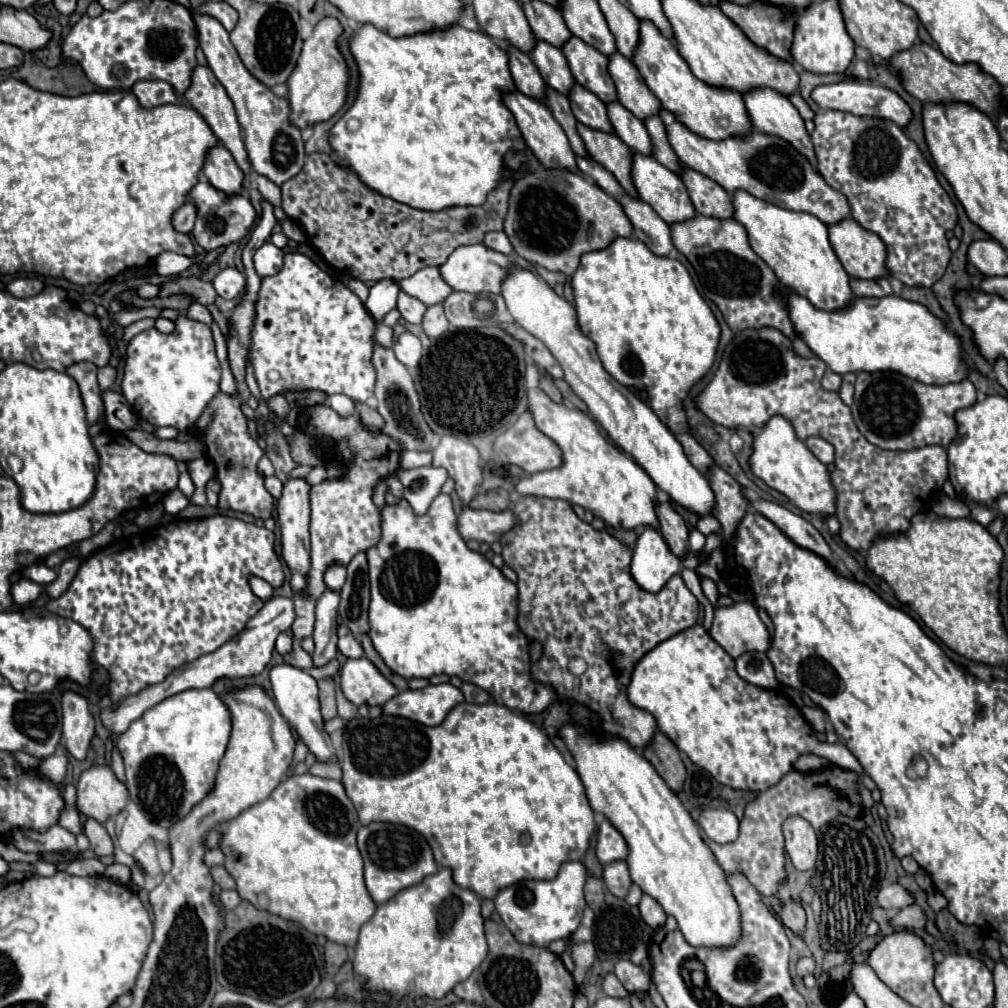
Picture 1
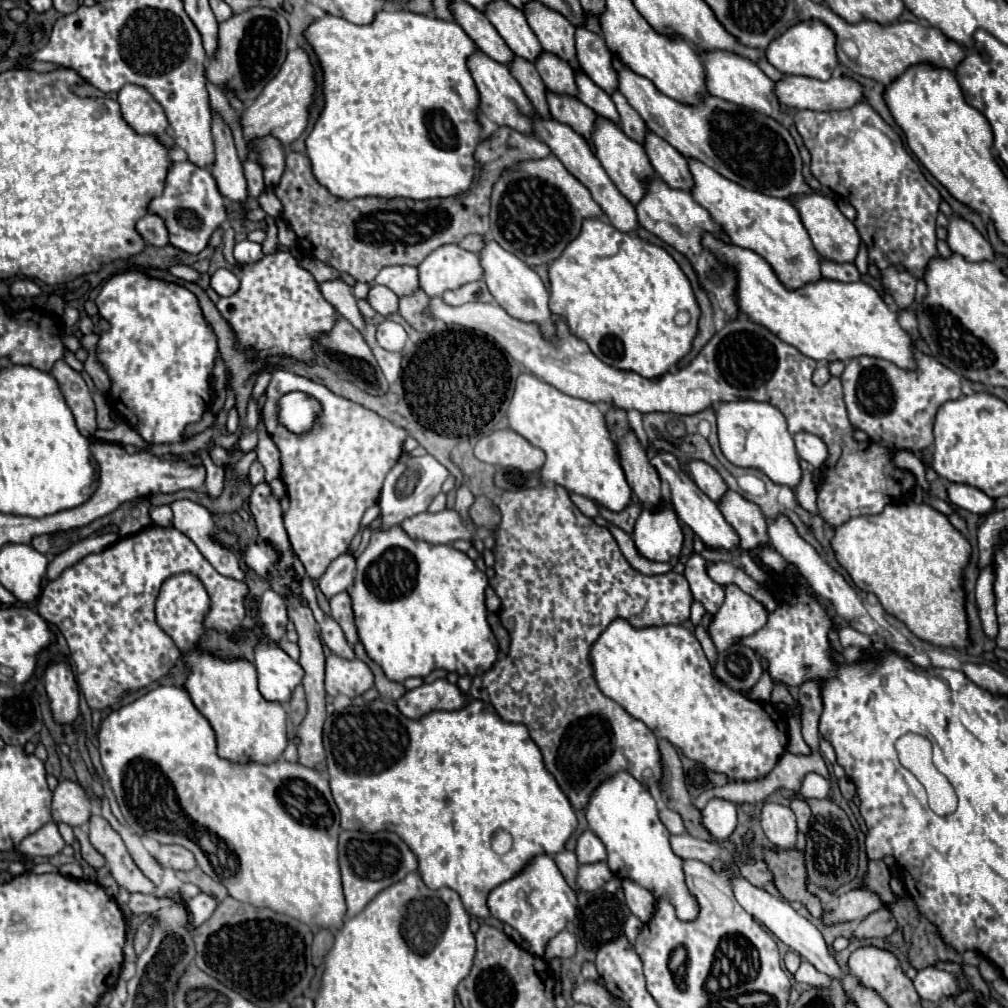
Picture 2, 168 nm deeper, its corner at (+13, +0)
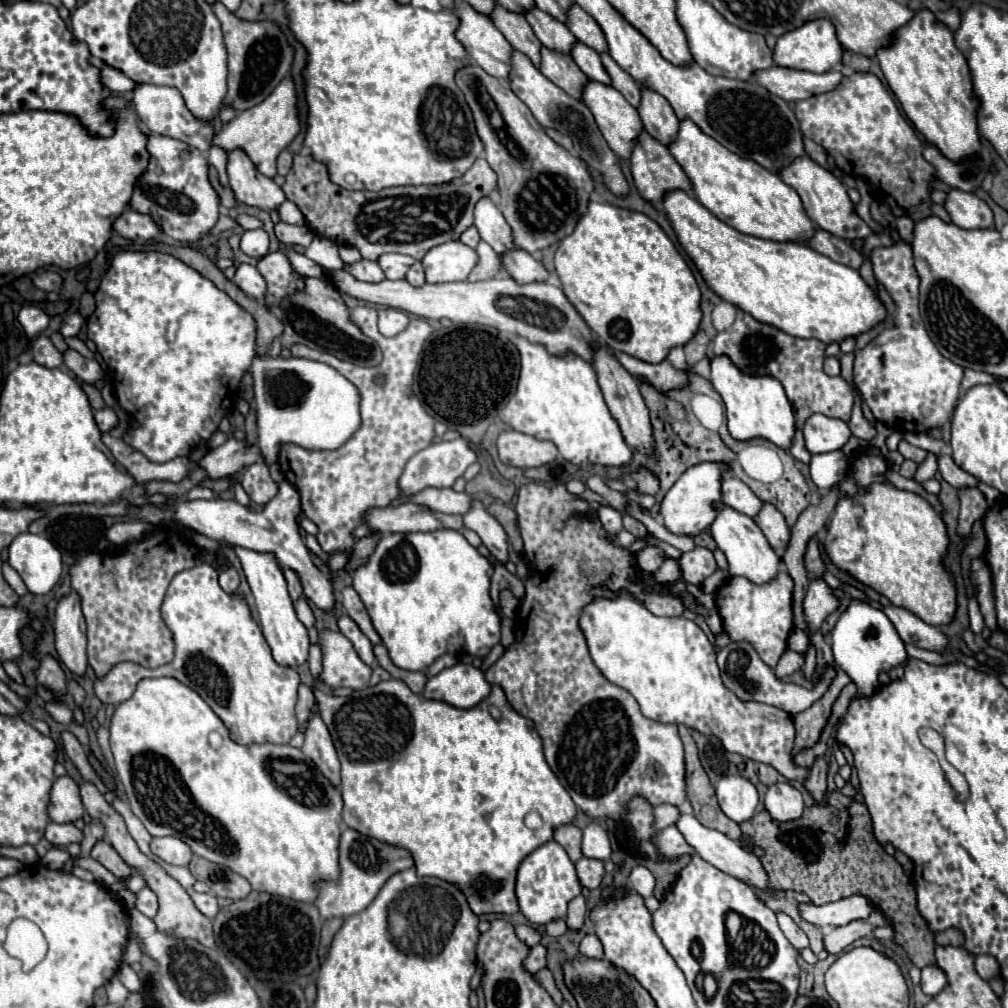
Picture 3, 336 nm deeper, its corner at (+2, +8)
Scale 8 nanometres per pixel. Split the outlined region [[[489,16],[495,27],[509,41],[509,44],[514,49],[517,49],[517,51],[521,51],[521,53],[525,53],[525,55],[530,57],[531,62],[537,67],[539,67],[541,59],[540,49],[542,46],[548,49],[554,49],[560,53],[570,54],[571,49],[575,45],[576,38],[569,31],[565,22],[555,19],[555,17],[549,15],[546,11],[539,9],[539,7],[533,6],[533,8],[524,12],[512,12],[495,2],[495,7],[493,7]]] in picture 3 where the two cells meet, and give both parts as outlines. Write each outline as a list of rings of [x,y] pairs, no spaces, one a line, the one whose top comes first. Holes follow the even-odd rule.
[[[495,2],[495,7],[493,7],[489,16],[495,27],[509,41],[509,44],[517,51],[525,53],[530,57],[531,62],[539,67],[542,45],[537,40],[533,29],[530,28],[529,22],[525,19],[524,12],[508,11],[508,9]]]
[[[536,6],[524,11],[524,15],[542,46],[560,53],[570,54],[576,38],[569,31],[565,22],[555,19],[555,17]]]

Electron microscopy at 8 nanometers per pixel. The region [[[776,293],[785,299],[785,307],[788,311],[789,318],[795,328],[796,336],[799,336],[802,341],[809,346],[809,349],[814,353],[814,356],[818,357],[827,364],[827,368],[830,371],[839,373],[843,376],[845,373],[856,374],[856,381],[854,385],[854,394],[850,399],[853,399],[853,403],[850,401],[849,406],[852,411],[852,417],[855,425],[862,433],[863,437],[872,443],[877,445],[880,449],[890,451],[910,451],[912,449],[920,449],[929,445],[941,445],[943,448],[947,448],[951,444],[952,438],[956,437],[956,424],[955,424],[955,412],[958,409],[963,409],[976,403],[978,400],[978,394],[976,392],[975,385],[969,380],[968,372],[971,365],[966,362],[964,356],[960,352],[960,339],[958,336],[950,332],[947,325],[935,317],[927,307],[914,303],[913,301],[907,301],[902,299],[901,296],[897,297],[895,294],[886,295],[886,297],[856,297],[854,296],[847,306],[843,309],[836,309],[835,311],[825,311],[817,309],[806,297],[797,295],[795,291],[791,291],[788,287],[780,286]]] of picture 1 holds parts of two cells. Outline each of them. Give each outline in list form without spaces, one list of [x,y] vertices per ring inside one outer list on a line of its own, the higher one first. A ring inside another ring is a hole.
[[[780,286],[776,293],[785,299],[785,307],[795,328],[796,336],[809,346],[814,356],[827,364],[830,371],[839,373],[841,376],[845,373],[857,374],[860,371],[869,373],[896,371],[926,385],[940,386],[968,378],[971,365],[960,352],[960,339],[924,305],[907,301],[895,294],[886,295],[886,297],[854,296],[843,309],[825,311],[817,309],[806,297],[797,295],[788,287]]]
[[[860,371],[849,406],[863,437],[880,449],[910,451],[929,445],[947,448],[956,437],[955,412],[976,403],[978,394],[969,378],[945,385],[926,385],[896,371]]]

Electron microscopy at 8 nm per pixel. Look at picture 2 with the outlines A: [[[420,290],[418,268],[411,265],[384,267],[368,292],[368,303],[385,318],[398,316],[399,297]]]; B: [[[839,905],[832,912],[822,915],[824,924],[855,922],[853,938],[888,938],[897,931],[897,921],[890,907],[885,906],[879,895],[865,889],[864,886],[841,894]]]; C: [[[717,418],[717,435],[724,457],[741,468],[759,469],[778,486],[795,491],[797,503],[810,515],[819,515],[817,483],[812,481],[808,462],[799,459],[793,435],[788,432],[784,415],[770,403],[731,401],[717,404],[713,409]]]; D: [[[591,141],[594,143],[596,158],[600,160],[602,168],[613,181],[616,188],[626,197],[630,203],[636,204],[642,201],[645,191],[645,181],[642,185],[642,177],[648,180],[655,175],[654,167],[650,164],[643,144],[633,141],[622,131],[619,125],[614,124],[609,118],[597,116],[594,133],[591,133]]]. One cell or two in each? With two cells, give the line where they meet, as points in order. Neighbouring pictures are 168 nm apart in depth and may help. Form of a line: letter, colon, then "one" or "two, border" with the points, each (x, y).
A: two, border (373, 284), (383, 284), (398, 297)
B: two, border (885, 906), (870, 912), (856, 923)
C: two, border (801, 460), (799, 462), (801, 479), (795, 492)
D: one

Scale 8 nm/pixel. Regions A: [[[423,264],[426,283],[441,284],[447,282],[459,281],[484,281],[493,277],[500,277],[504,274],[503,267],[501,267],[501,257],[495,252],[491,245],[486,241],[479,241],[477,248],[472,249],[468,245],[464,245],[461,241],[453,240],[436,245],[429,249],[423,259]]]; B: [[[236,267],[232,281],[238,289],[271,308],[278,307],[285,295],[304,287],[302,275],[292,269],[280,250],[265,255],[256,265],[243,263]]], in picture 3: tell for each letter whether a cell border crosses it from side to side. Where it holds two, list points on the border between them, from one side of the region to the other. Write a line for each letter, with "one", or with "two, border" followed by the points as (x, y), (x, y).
A: two, border (475, 249), (477, 259), (467, 276), (468, 279)
B: two, border (256, 265), (256, 269), (266, 283), (264, 301)

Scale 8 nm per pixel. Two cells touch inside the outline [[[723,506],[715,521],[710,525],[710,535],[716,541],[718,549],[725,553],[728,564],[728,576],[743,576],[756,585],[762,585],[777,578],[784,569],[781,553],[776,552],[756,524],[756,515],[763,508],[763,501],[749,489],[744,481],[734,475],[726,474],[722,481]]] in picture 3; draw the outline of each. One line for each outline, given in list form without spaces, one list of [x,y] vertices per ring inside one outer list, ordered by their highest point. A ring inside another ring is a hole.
[[[731,473],[726,474],[722,481],[722,498],[723,504],[727,507],[754,519],[764,504],[763,501],[758,500],[757,495],[749,489],[744,481],[739,480]]]
[[[723,504],[720,513],[710,525],[710,535],[716,541],[718,549],[725,553],[729,562],[728,576],[730,577],[743,576],[756,585],[762,585],[773,581],[784,569],[781,553],[776,552],[769,545],[756,520],[738,513],[731,507]]]

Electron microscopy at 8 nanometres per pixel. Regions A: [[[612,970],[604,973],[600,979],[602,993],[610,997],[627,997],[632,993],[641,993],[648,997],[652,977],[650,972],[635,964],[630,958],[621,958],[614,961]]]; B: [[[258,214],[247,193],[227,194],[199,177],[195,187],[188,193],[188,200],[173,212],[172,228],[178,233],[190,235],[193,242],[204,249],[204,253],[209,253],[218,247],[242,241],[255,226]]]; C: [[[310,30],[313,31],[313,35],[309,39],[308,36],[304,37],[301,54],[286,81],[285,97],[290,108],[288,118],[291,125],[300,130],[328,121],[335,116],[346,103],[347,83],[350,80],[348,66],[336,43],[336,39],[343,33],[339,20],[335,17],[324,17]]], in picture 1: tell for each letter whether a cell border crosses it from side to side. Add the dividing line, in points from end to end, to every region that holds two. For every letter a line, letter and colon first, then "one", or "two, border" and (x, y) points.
A: two, border (613, 970), (622, 986), (630, 993)
B: two, border (187, 200), (195, 210), (195, 218), (190, 234)
C: one

